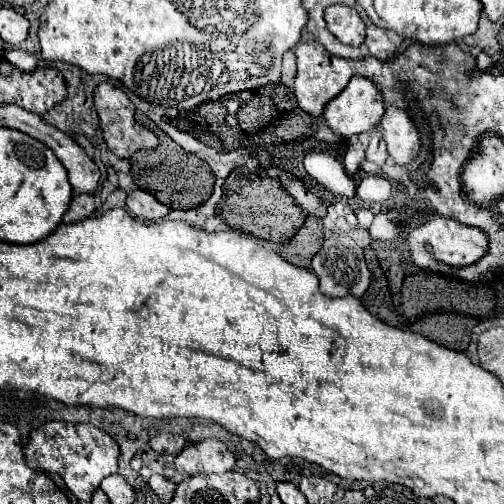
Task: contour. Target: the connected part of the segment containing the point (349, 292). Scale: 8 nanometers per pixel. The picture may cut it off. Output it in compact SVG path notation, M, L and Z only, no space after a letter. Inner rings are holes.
M350 236L324 240L320 252L312 258L312 268L320 278L320 292L326 296L356 296L360 298L370 286L370 272L364 262L362 248Z

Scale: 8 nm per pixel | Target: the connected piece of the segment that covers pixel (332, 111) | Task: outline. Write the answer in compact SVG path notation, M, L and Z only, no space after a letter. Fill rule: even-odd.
M354 76L348 86L326 104L322 118L338 136L370 132L384 114L382 92L364 76Z

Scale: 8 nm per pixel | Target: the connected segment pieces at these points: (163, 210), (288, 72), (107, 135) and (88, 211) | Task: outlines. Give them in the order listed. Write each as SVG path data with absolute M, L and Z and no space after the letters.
M142 190L130 192L126 198L126 206L134 218L144 222L158 222L168 214L168 208L164 204L160 204L152 194Z
M288 50L288 52L284 54L284 58L282 58L282 78L280 78L280 82L286 84L286 86L292 84L294 74L296 74L296 58L294 58L294 54Z
M102 82L102 84L96 86L96 90L94 90L94 108L96 108L98 118L100 118L100 128L102 128L106 146L118 158L130 158L138 150L158 146L156 134L150 132L148 128L136 124L136 120L134 120L134 104L128 100L128 96L120 88L116 88L116 86L108 84L108 82Z
M80 194L80 196L74 196L72 198L72 204L70 204L70 210L64 214L62 222L64 224L72 224L72 222L80 222L80 220L86 220L94 214L96 206L94 206L94 196L92 194Z

